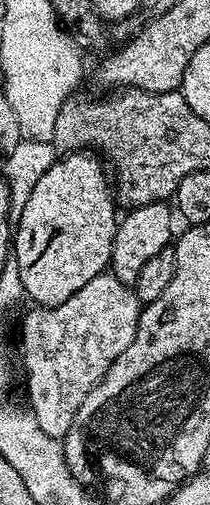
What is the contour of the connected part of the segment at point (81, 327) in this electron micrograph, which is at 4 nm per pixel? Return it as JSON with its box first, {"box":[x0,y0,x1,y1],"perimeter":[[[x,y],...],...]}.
{"box":[19,274,141,440],"perimeter":[[[98,274],[81,292],[73,292],[65,304],[56,306],[35,306],[23,318],[23,328],[19,332],[19,350],[23,353],[23,370],[27,373],[27,398],[29,409],[35,415],[37,424],[45,436],[62,440],[77,416],[77,408],[89,396],[89,392],[109,372],[113,360],[133,344],[137,332],[141,303],[134,289],[128,283],[117,280],[114,274]]]}

